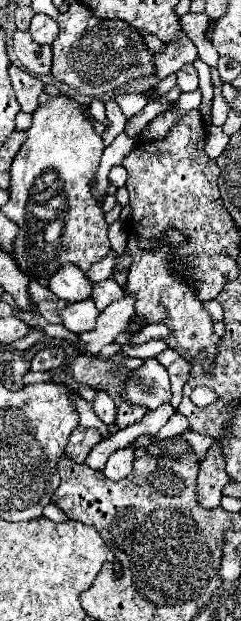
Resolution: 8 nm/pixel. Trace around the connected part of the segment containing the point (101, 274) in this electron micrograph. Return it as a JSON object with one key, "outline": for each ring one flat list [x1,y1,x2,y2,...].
{"outline":[[109,252,99,264,93,264,89,270,89,280,91,282,101,282,107,280,113,274,113,264,115,264,115,254]]}

